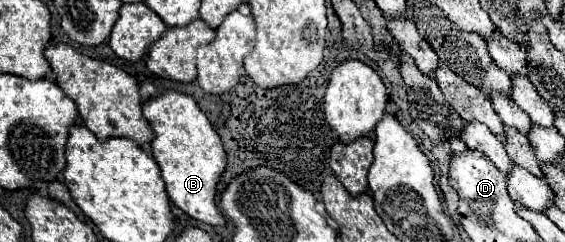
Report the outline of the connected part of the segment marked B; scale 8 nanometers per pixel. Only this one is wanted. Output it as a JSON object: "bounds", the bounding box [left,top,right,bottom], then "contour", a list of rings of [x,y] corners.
{"bounds":[143,89,227,225],"contour":[[[175,89],[149,97],[143,103],[143,115],[155,133],[155,139],[151,141],[151,155],[159,163],[171,201],[193,219],[209,225],[225,225],[215,203],[215,193],[227,159],[221,137],[215,133],[207,115],[197,107],[191,95],[183,95]]]}

